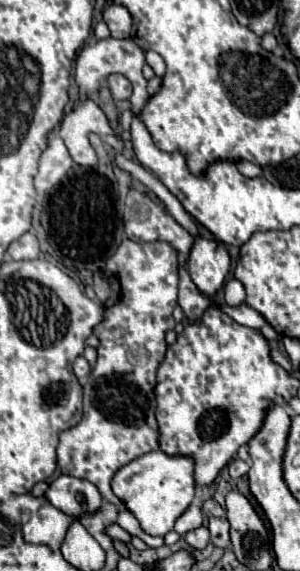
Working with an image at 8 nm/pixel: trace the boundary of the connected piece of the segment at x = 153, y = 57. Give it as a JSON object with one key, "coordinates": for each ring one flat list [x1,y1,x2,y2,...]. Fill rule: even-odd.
{"coordinates":[[147,51,145,57,147,57,147,65,155,71,155,75,163,77,165,75,165,61,163,61,163,57,159,53,155,53,155,51]]}

